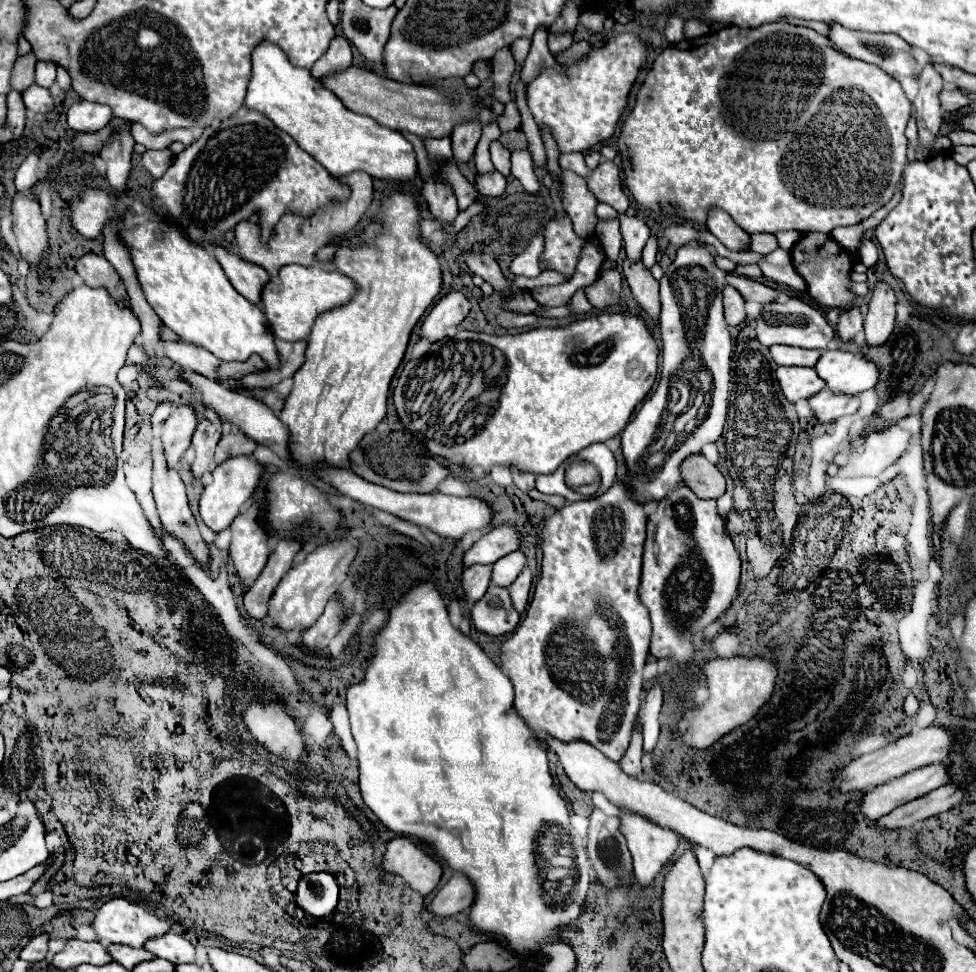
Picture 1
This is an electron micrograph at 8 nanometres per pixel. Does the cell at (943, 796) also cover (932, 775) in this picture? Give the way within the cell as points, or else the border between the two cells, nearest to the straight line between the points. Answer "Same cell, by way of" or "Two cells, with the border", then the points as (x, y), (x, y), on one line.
Two cells, with the border (891, 813), (893, 810), (896, 810), (896, 807), (901, 807), (914, 799), (919, 799), (930, 793), (930, 791), (943, 787), (949, 782)

